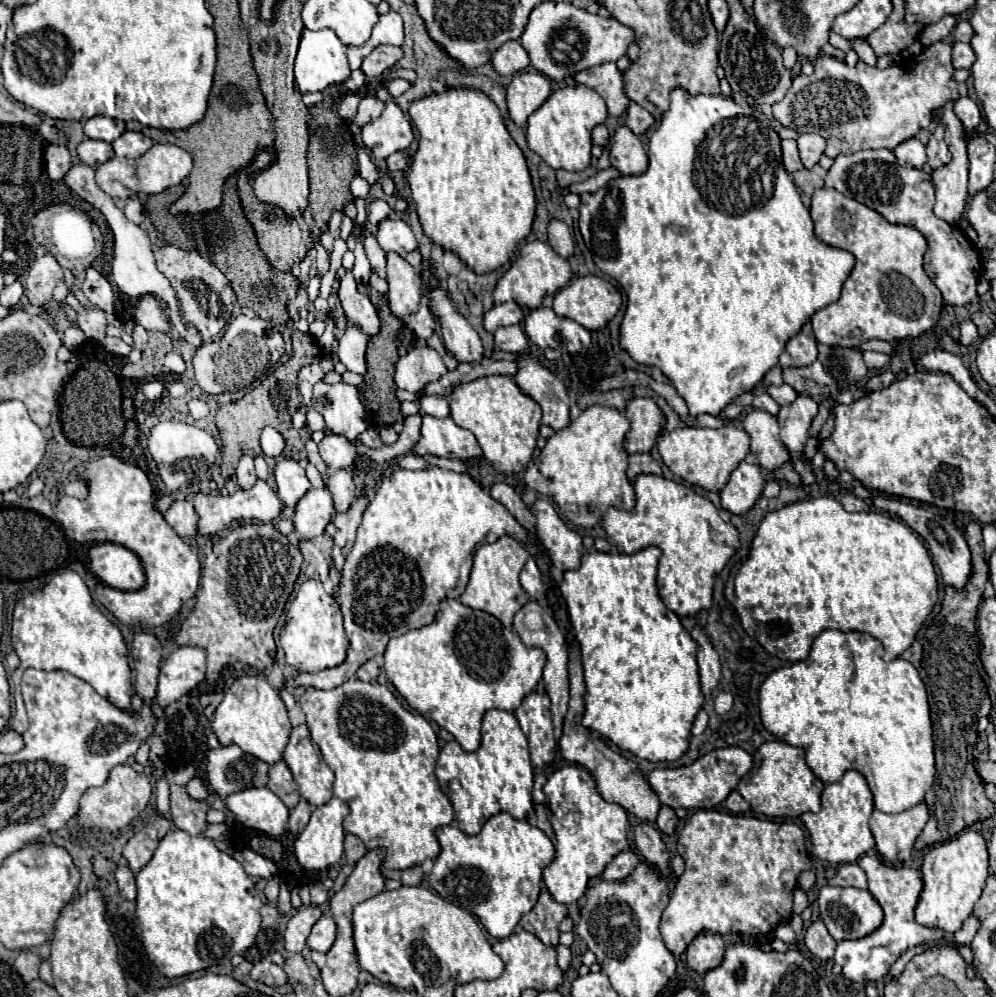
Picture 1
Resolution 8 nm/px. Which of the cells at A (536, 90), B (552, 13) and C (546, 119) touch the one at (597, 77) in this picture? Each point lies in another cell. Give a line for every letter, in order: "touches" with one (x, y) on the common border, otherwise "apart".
A: apart
B: touches (592, 67)
C: touches (596, 94)

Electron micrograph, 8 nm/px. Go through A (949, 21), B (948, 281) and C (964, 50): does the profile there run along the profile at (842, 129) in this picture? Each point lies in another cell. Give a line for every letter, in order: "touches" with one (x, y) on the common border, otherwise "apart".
A: touches (933, 42)
B: touches (863, 149)
C: touches (951, 56)

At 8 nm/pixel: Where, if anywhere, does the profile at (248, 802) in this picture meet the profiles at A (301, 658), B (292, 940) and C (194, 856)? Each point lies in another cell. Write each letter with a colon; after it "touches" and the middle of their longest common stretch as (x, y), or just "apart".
A: apart
B: apart
C: apart

